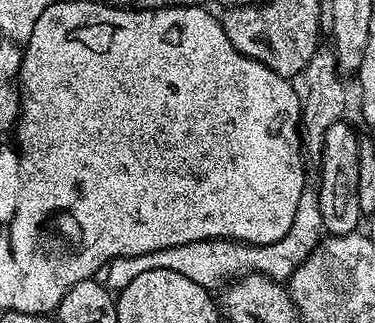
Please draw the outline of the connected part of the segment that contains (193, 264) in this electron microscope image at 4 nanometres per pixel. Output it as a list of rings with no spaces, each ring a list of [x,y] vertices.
[[[307,186],[303,190],[299,198],[299,210],[295,210],[295,222],[291,230],[287,230],[287,234],[283,234],[283,238],[277,242],[245,244],[241,240],[200,240],[142,256],[124,256],[109,261],[103,272],[104,283],[110,289],[120,290],[128,286],[134,278],[139,278],[139,274],[147,274],[147,270],[175,270],[175,274],[183,274],[191,278],[191,282],[199,282],[199,286],[210,290],[220,289],[237,277],[249,276],[252,272],[270,276],[273,280],[288,281],[293,271],[323,239],[317,191],[313,186]]]

